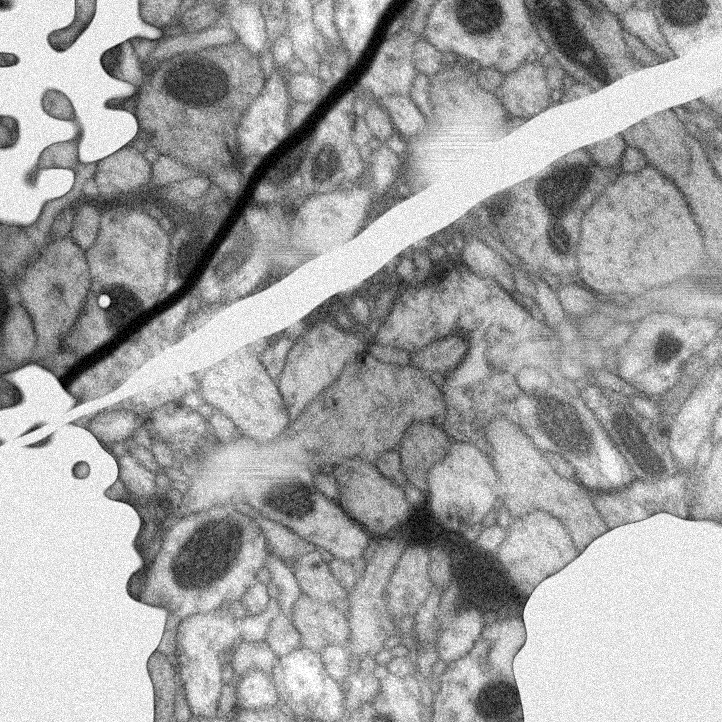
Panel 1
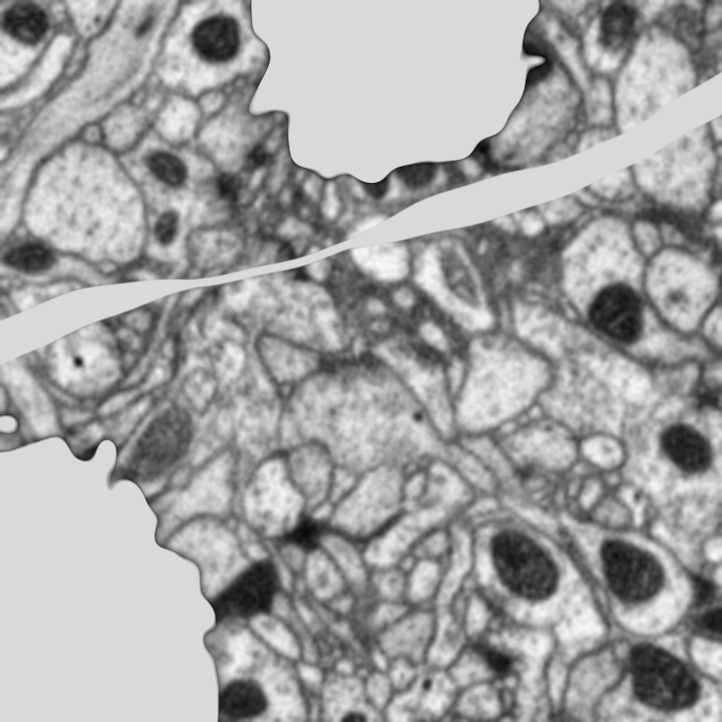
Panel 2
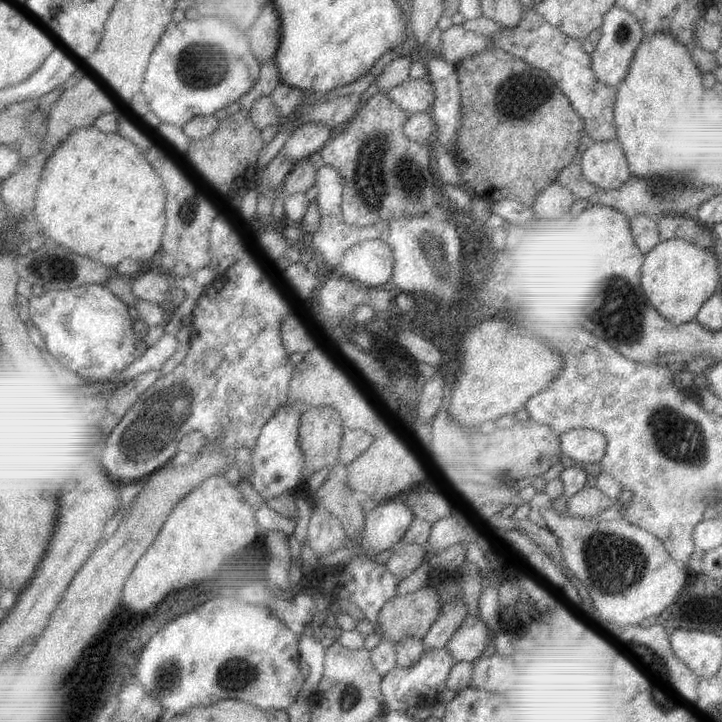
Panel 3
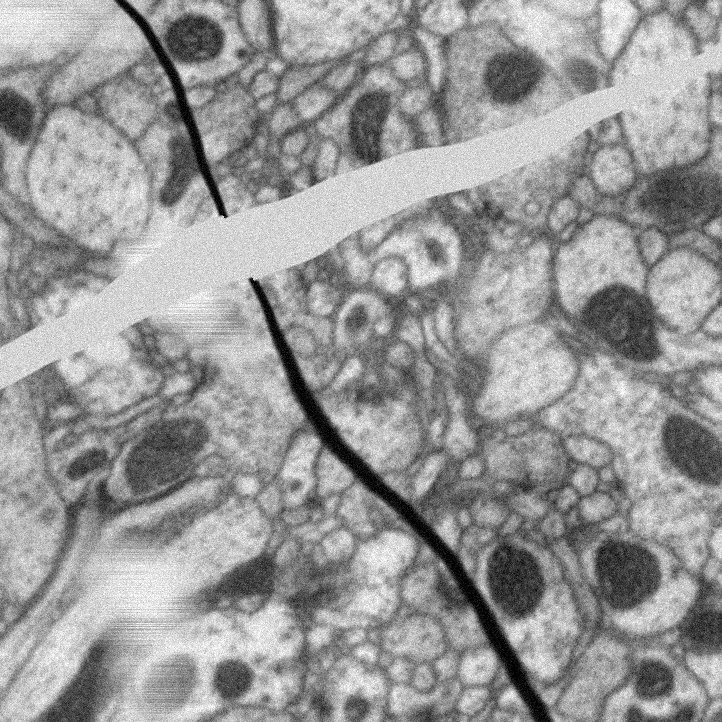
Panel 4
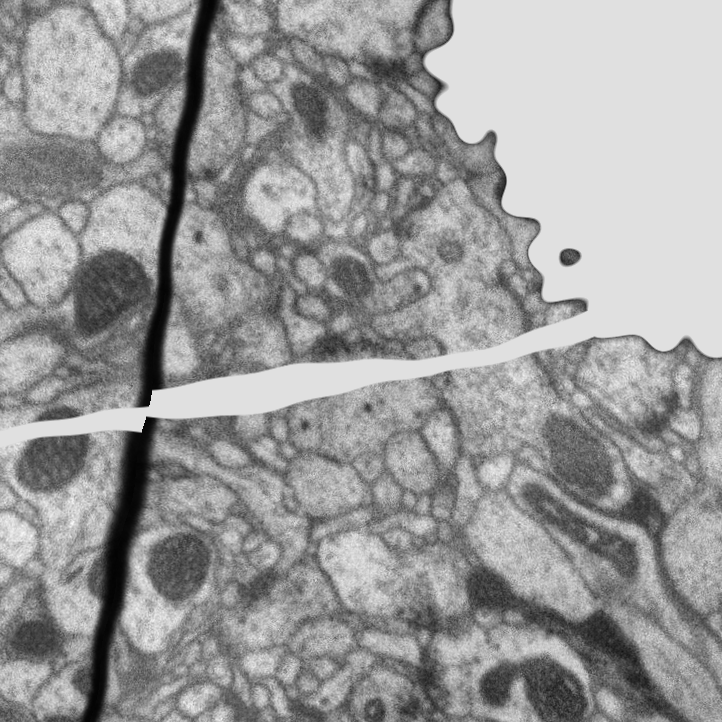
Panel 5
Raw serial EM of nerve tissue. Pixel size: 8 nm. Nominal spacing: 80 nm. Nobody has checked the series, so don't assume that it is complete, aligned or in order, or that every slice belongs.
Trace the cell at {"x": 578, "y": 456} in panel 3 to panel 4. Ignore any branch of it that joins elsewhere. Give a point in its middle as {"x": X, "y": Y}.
{"x": 585, "y": 451}

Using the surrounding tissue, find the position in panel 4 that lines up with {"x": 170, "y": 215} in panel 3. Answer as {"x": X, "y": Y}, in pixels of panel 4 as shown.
{"x": 153, "y": 201}

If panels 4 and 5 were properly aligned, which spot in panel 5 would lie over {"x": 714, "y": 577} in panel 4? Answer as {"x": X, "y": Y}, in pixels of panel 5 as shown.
{"x": 34, "y": 582}

